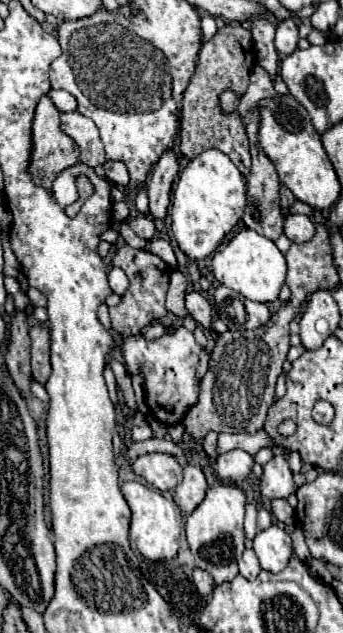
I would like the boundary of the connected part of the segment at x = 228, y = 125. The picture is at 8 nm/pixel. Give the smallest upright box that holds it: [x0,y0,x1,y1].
[180,24,254,174]

